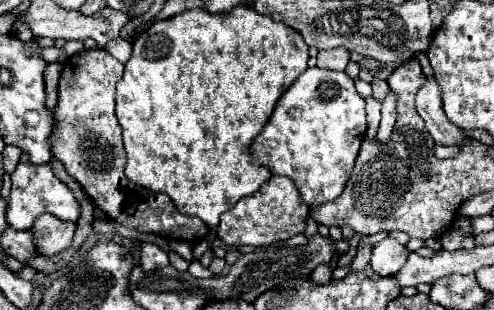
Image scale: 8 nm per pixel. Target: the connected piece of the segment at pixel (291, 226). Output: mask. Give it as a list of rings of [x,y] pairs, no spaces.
[[[271,177],[255,195],[239,199],[239,203],[221,215],[217,235],[225,245],[269,245],[303,233],[309,207],[301,203],[297,187],[287,177]]]

